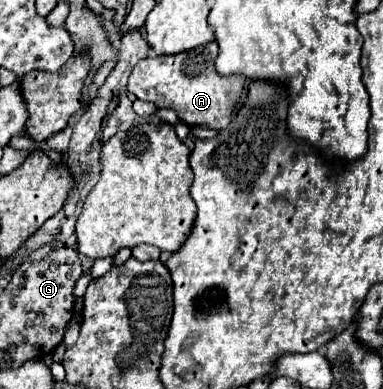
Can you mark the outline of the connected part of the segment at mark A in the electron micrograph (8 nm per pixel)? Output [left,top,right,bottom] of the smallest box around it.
[129,43,243,129]

